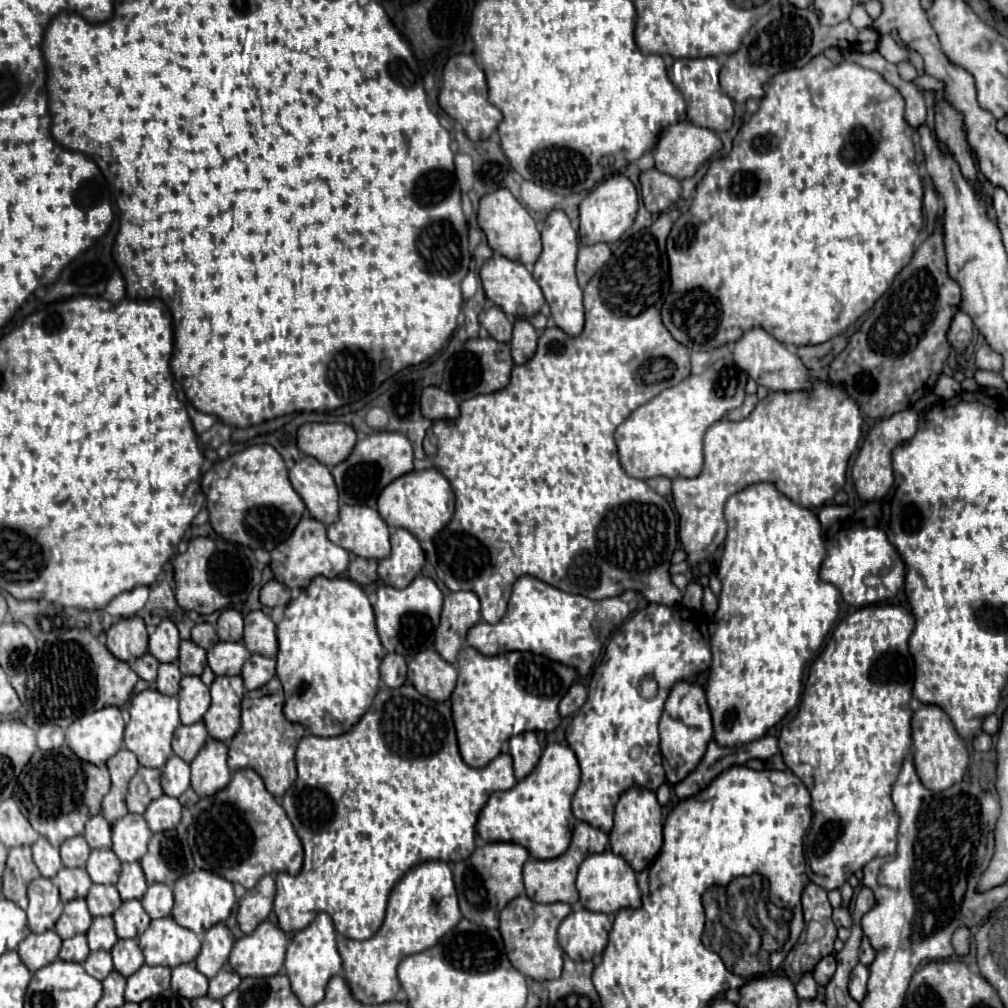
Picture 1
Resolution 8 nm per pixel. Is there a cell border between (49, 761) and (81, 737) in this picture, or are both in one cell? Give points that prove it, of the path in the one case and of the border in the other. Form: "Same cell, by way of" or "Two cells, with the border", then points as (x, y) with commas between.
Two cells, with the border (65, 744), (81, 760), (105, 768)

